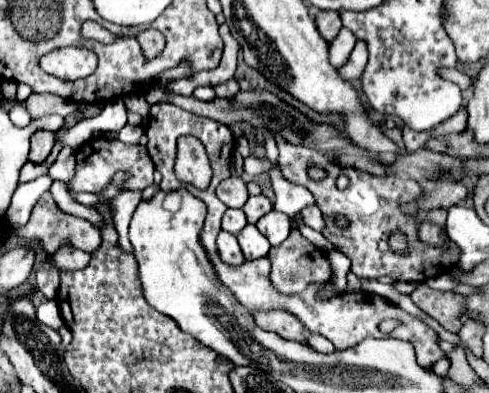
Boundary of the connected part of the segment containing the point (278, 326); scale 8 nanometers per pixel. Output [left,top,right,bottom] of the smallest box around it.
[255,311,307,343]

